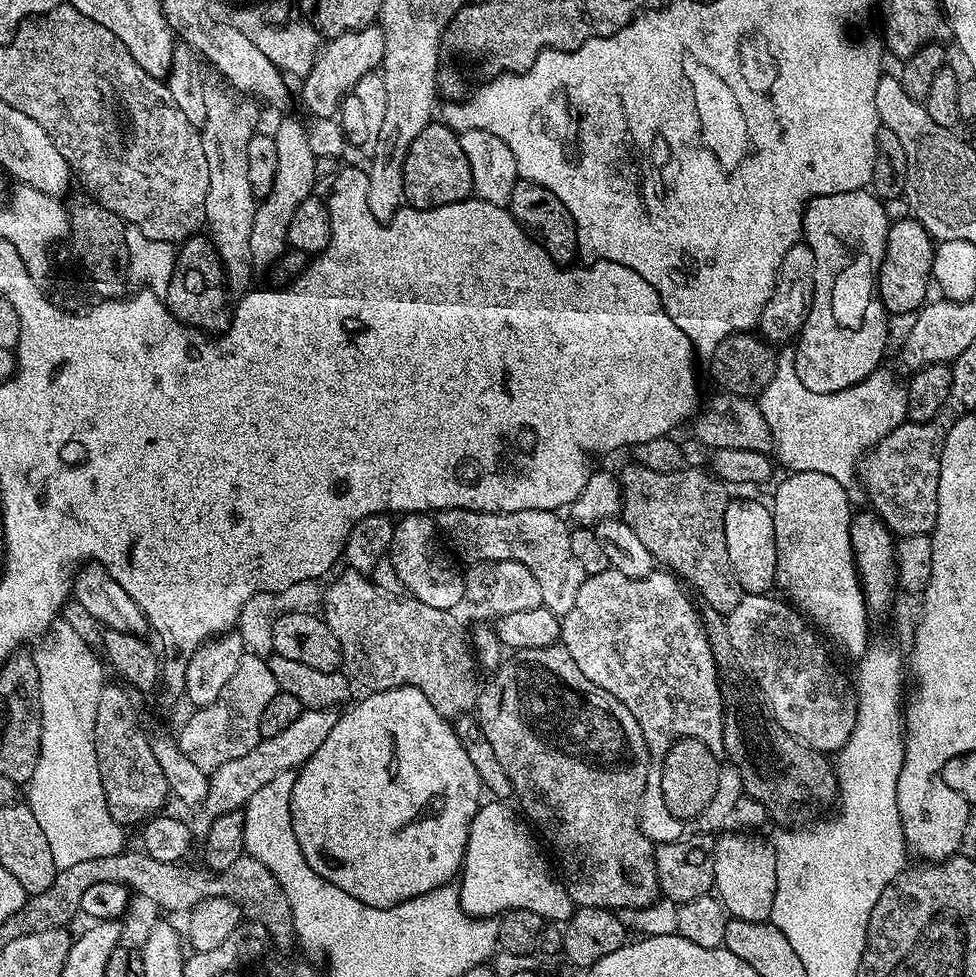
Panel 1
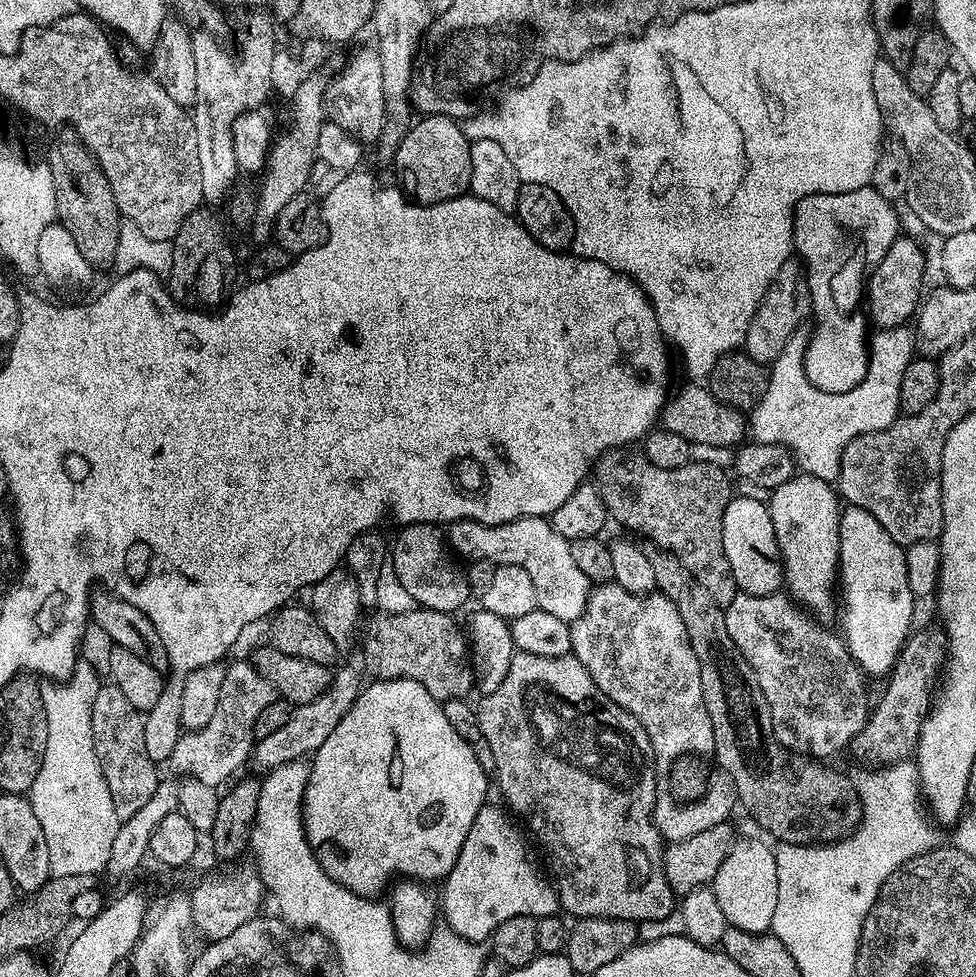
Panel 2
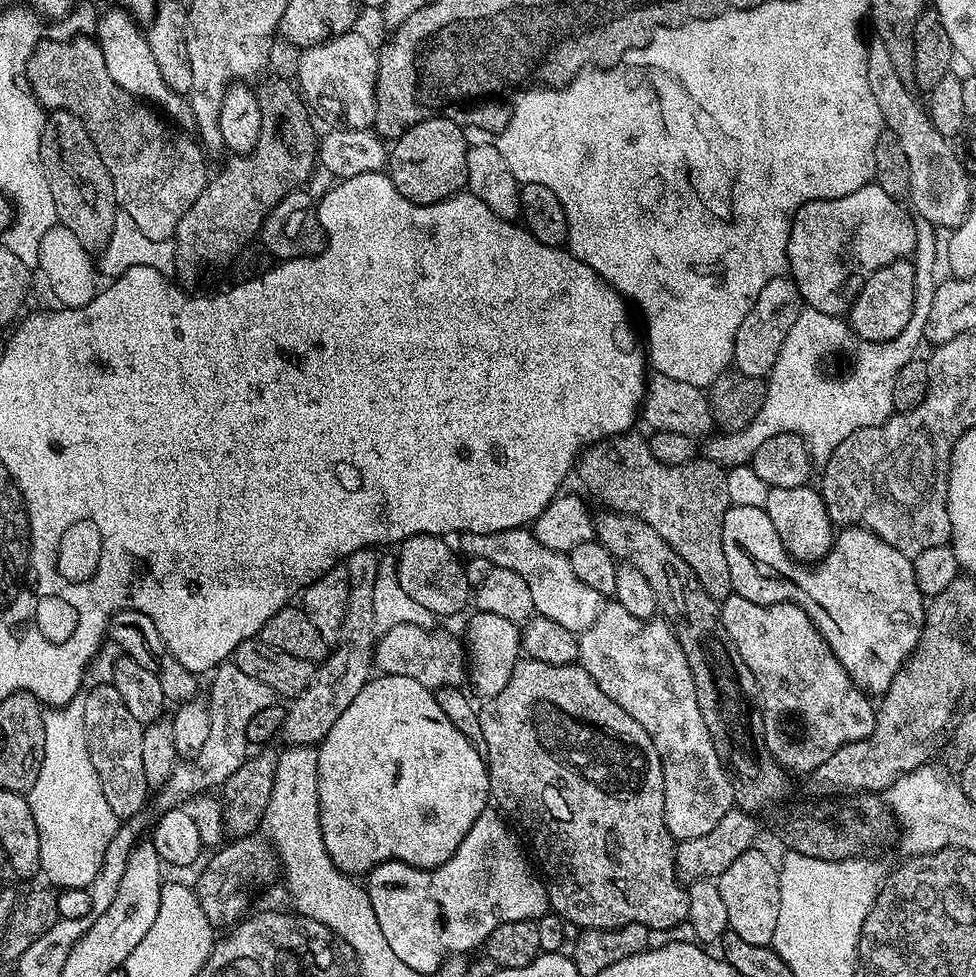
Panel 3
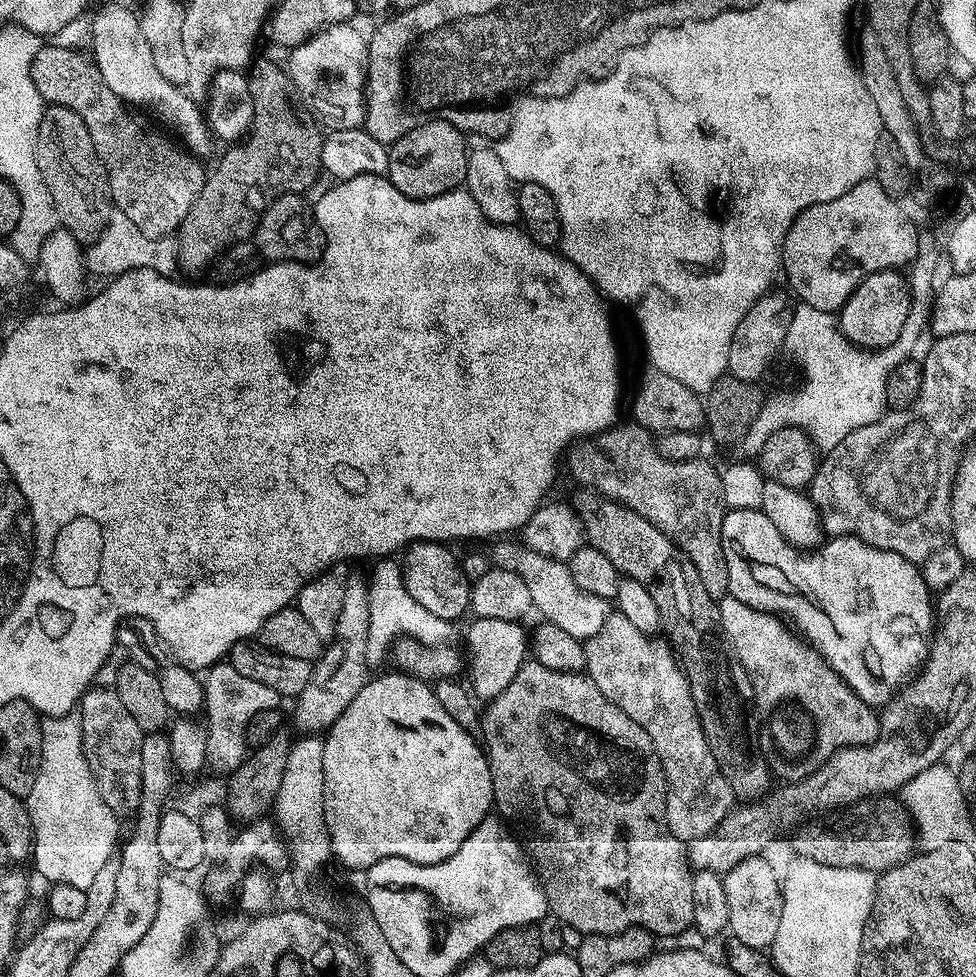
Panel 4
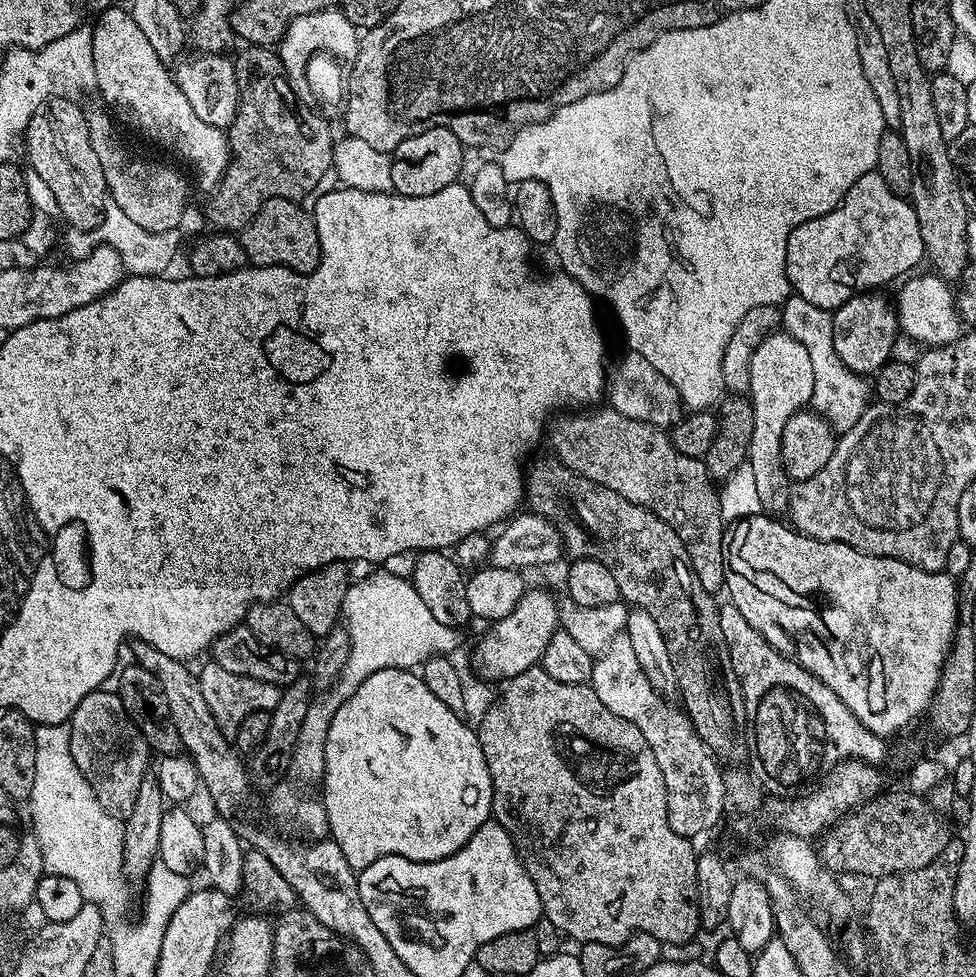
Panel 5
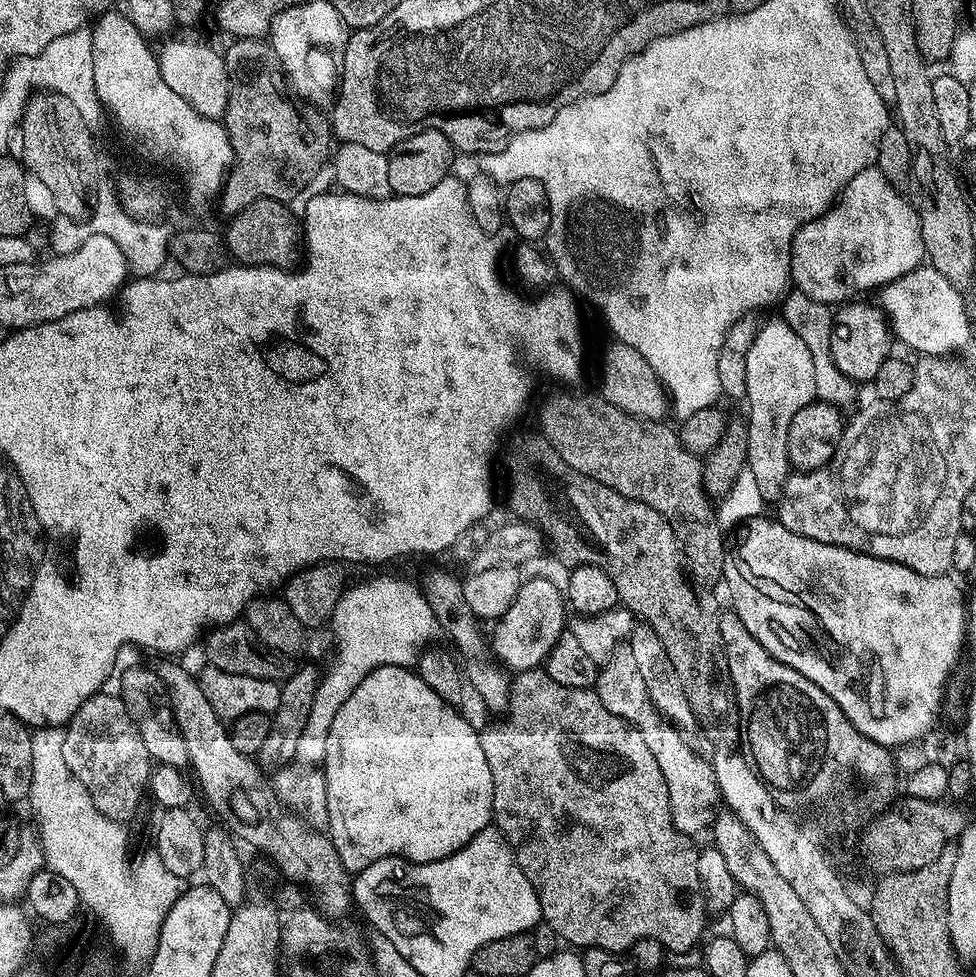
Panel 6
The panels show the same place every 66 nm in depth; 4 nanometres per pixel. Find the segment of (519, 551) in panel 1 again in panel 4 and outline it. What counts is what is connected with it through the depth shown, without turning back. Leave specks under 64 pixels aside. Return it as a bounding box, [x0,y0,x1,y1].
[494,545,613,642]

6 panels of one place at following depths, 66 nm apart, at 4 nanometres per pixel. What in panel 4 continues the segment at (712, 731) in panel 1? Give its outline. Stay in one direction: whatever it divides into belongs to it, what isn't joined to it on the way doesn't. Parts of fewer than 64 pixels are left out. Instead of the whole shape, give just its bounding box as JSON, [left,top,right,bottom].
[584,614,734,842]

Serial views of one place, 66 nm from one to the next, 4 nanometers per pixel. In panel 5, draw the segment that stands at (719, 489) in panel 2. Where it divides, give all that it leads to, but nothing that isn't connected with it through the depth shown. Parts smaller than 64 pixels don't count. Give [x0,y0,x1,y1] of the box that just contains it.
[550,406,726,593]

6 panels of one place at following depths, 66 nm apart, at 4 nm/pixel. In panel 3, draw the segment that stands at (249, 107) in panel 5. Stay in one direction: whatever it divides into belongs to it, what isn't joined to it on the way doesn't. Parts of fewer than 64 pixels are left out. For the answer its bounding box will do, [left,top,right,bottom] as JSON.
[174,80,318,286]

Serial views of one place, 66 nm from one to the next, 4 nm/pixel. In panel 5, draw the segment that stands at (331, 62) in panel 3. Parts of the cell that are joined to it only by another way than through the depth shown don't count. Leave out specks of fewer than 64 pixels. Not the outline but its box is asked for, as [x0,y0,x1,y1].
[278,10,358,118]

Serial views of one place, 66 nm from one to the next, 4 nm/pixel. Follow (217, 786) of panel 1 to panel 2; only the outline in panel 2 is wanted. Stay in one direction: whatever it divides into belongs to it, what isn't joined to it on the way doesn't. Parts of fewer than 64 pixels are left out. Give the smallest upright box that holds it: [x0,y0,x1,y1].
[250,664,362,770]

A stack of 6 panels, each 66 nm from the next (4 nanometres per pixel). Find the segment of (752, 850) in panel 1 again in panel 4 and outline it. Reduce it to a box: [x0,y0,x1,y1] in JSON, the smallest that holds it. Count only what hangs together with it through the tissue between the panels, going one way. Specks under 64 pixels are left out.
[723,855,782,951]

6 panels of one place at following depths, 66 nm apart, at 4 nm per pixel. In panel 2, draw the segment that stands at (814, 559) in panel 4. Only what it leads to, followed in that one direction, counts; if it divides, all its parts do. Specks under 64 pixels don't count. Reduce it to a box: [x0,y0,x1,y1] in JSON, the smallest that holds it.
[722,494,917,677]

